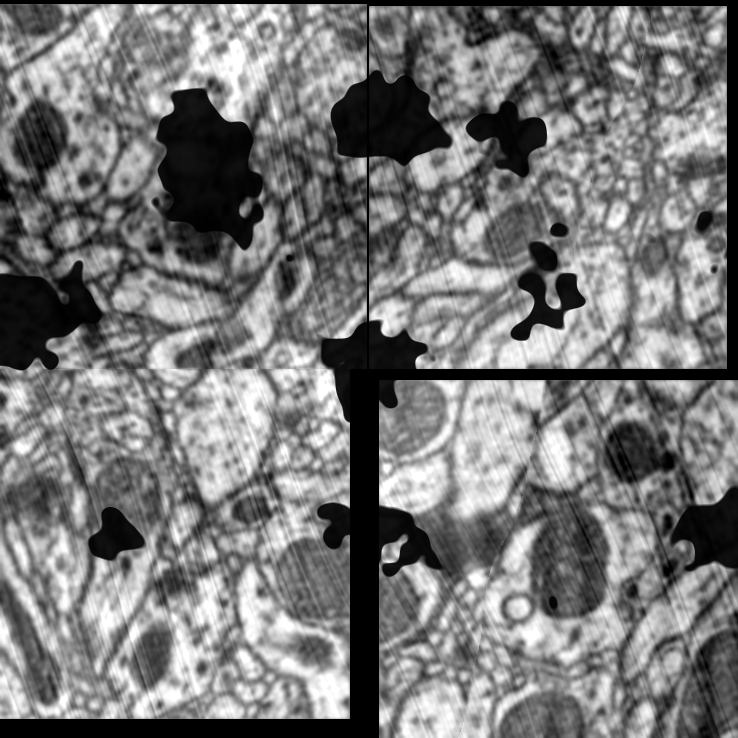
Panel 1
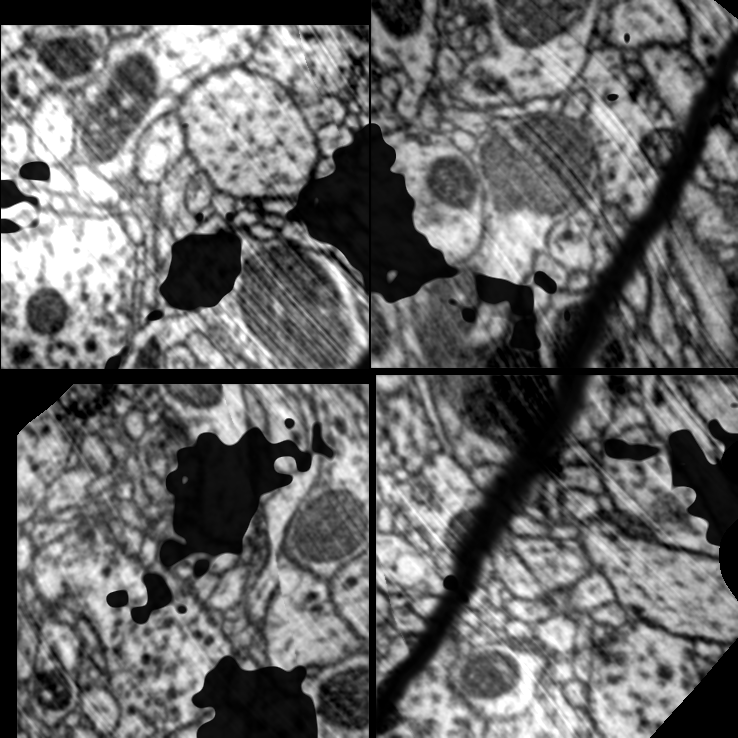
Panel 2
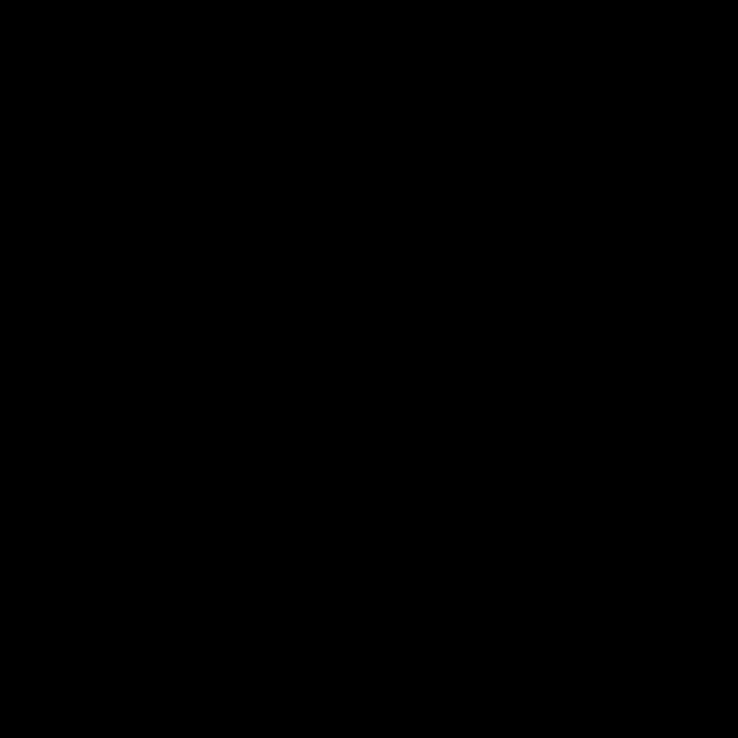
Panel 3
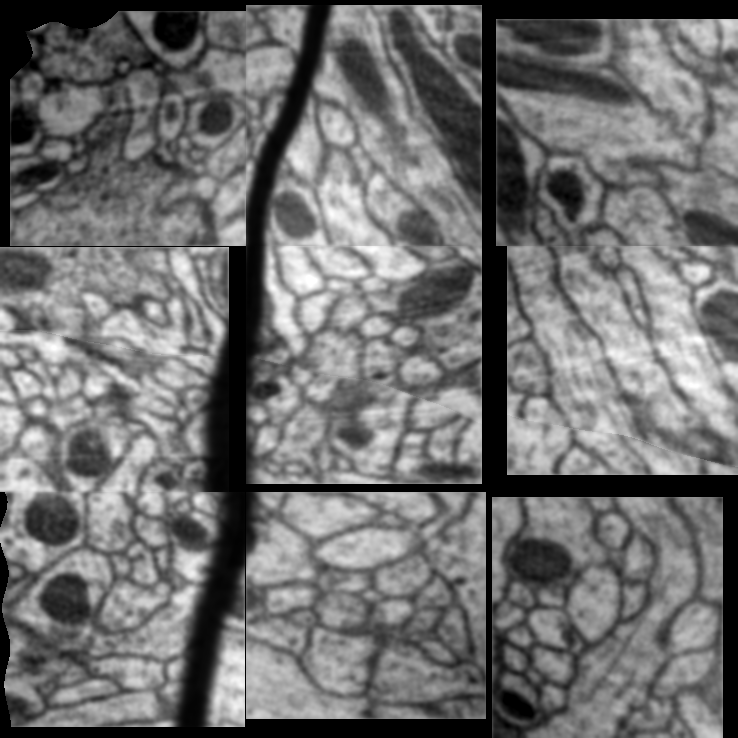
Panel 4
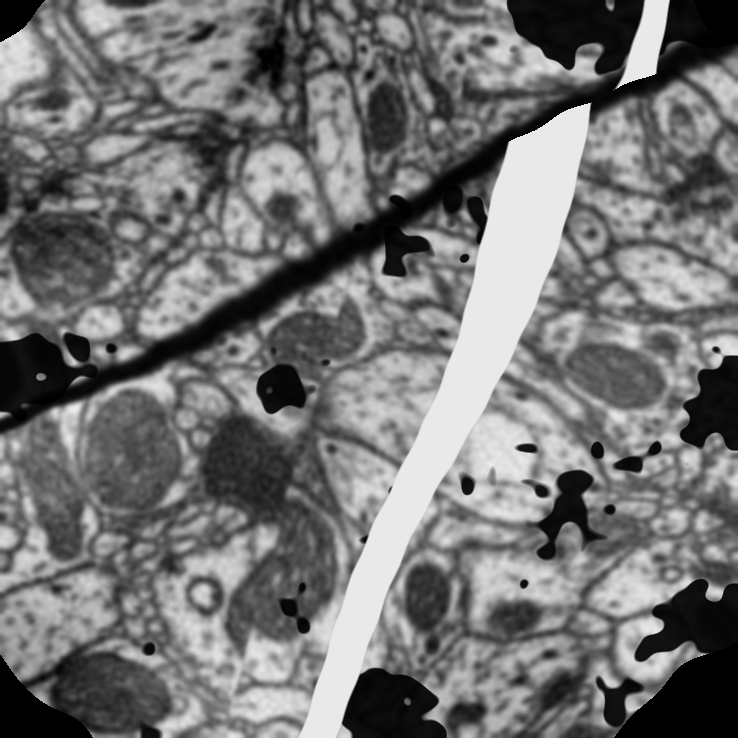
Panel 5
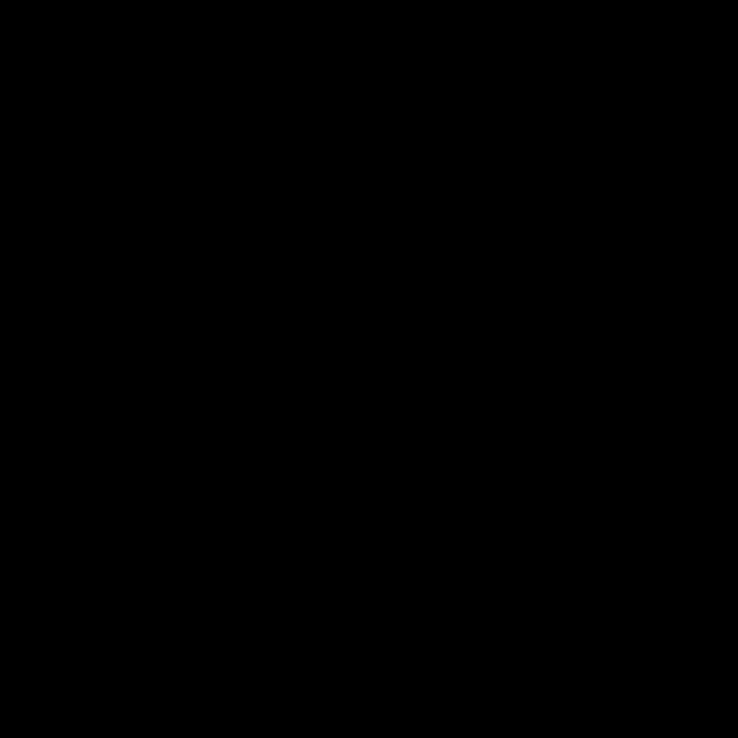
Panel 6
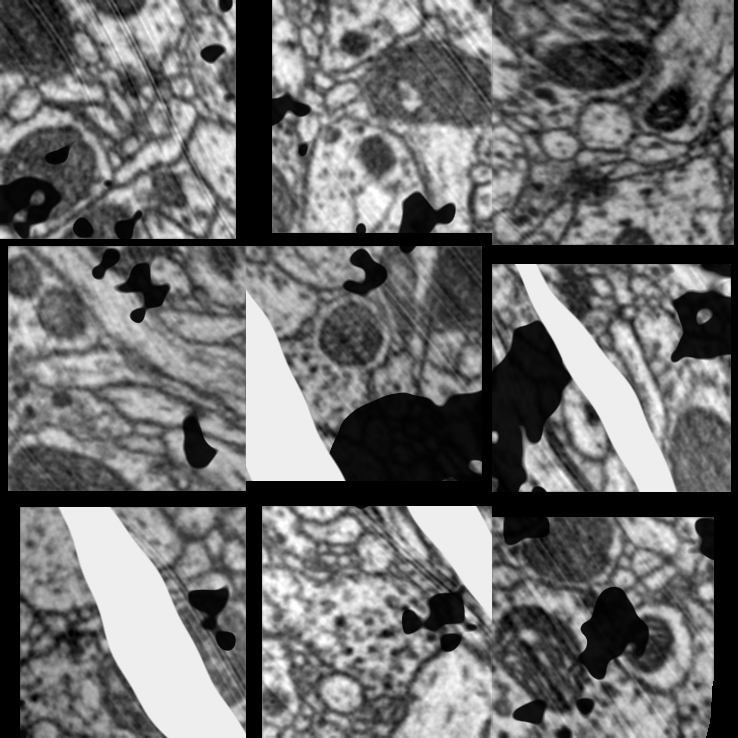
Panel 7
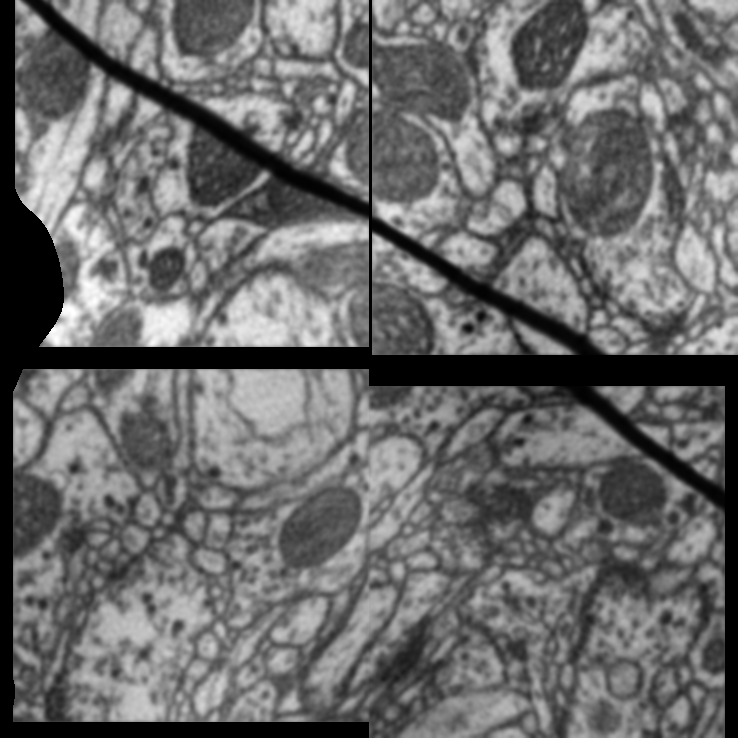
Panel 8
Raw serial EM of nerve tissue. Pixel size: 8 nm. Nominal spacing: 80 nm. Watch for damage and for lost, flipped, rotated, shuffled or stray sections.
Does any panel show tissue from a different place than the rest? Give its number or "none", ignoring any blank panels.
4

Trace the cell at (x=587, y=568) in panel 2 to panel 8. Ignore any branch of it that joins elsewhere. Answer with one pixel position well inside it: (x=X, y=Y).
(x=410, y=72)

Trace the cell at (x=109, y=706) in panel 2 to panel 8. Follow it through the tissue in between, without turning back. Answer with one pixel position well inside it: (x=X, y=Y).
(x=545, y=518)

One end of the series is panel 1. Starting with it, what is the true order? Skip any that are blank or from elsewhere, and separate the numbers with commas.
1, 5, 8, 7, 2

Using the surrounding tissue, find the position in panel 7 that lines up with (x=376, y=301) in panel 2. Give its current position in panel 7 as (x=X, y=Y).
(x=362, y=311)

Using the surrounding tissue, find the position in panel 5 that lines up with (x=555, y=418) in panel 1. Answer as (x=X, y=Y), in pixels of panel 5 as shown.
(x=378, y=455)

